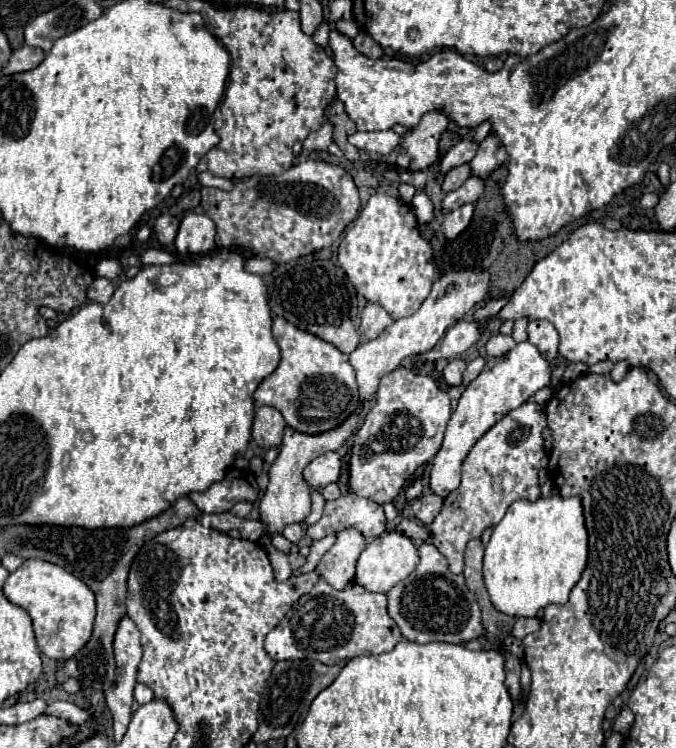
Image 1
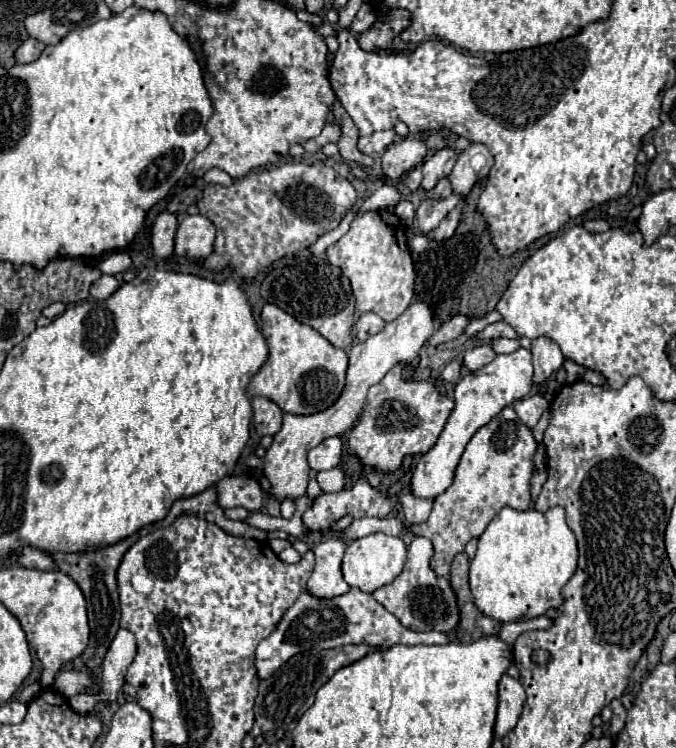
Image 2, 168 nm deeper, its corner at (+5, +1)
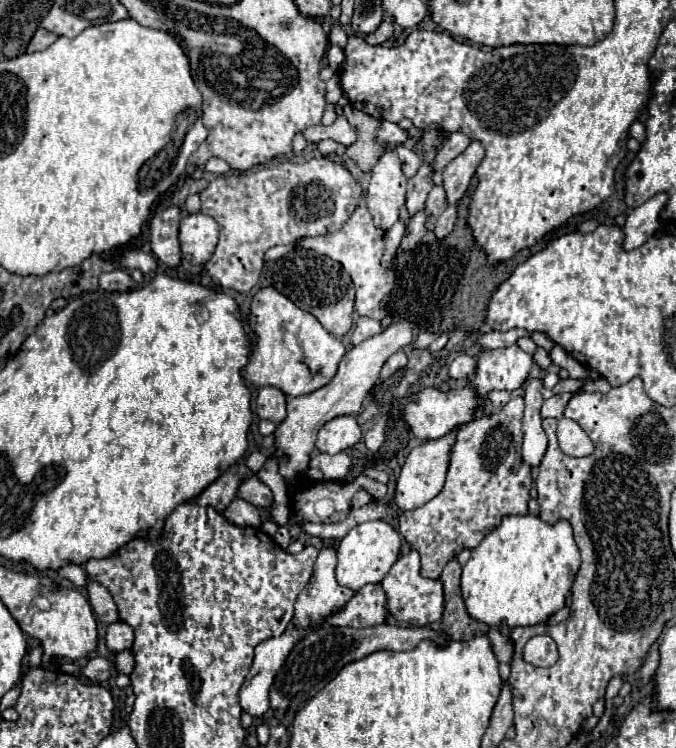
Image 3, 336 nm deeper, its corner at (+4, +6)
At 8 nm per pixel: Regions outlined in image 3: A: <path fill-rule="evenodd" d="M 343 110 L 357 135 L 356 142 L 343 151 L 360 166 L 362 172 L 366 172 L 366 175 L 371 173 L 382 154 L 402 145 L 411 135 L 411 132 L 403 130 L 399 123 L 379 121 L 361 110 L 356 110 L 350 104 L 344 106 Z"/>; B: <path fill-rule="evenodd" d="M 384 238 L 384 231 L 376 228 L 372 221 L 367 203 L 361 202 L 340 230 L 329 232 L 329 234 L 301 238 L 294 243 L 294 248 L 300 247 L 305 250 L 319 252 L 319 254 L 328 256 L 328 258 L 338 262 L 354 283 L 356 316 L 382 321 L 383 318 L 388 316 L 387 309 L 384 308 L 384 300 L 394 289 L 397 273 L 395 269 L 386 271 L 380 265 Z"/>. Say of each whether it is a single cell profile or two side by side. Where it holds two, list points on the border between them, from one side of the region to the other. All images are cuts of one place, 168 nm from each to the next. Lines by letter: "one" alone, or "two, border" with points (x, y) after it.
A: two, border (380, 121), (375, 132), (376, 138), (388, 149)
B: one

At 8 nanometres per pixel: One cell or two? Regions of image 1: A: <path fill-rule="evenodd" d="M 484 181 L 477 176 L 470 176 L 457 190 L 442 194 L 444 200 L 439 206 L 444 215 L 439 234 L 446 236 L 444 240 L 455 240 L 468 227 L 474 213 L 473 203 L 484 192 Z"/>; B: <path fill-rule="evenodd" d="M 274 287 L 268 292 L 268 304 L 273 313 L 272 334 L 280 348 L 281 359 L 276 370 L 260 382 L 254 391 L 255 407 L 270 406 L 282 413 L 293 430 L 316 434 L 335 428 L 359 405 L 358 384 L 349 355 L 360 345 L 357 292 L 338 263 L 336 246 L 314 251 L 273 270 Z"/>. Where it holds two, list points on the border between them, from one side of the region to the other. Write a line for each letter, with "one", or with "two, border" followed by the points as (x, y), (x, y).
A: two, border (472, 203), (464, 203), (444, 214)
B: two, border (273, 315), (285, 317), (291, 323), (321, 337), (348, 355)

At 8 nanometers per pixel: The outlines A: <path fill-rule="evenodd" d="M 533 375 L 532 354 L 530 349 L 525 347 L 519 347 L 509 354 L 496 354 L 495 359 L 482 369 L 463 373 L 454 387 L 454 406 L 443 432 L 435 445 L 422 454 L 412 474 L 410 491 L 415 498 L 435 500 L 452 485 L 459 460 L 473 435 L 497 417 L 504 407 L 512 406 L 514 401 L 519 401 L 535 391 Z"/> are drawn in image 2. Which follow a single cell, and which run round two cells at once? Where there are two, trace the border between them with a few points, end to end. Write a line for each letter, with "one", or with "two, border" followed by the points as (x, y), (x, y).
A: one

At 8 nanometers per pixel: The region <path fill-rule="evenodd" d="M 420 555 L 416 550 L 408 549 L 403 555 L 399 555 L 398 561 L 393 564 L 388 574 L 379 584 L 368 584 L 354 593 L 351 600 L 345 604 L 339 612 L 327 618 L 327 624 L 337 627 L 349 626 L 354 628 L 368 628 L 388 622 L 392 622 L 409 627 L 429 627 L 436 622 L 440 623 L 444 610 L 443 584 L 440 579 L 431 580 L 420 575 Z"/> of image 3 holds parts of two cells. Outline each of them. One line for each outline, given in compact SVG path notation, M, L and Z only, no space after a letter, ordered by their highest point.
M408 549L399 555L380 586L386 595L386 608L392 622L409 627L429 627L440 623L444 610L443 584L440 579L431 580L420 575L420 555L416 550Z
M368 584L354 593L339 612L327 618L327 624L337 627L368 628L388 622L386 595L379 584Z

